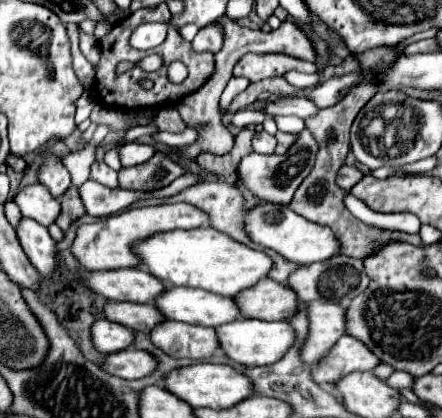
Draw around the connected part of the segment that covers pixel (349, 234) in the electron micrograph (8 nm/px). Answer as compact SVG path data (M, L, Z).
M363 83L363 87L355 87L355 91L351 91L351 95L347 95L343 101L339 101L339 105L329 107L319 111L313 117L305 119L305 127L313 131L313 135L319 139L319 155L317 161L313 165L311 175L299 185L299 189L295 191L293 201L289 203L289 207L303 215L305 219L319 223L319 225L327 225L333 229L337 241L341 243L339 253L353 257L353 259L363 259L367 257L367 251L371 251L371 247L379 247L379 243L387 243L387 239L399 239L399 241L407 241L411 245L417 247L425 247L425 243L421 241L419 235L407 235L407 233L389 233L389 231L379 231L373 229L365 223L361 223L359 219L355 219L347 207L343 205L343 197L347 195L347 191L343 191L341 187L337 187L335 183L335 175L339 171L339 167L343 165L347 151L349 151L349 129L353 119L357 117L357 113L367 105L367 101L379 91L379 87L367 87L367 83Z

